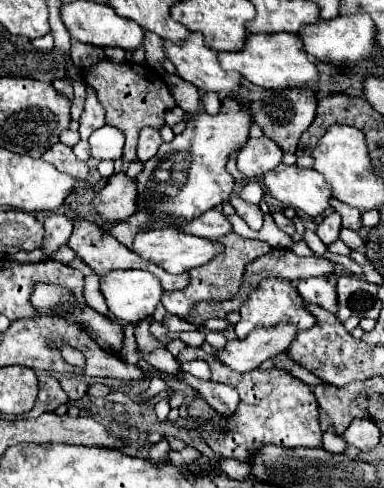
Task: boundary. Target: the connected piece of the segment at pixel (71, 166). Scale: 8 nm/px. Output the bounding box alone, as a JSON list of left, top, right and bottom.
[43,144,89,180]

